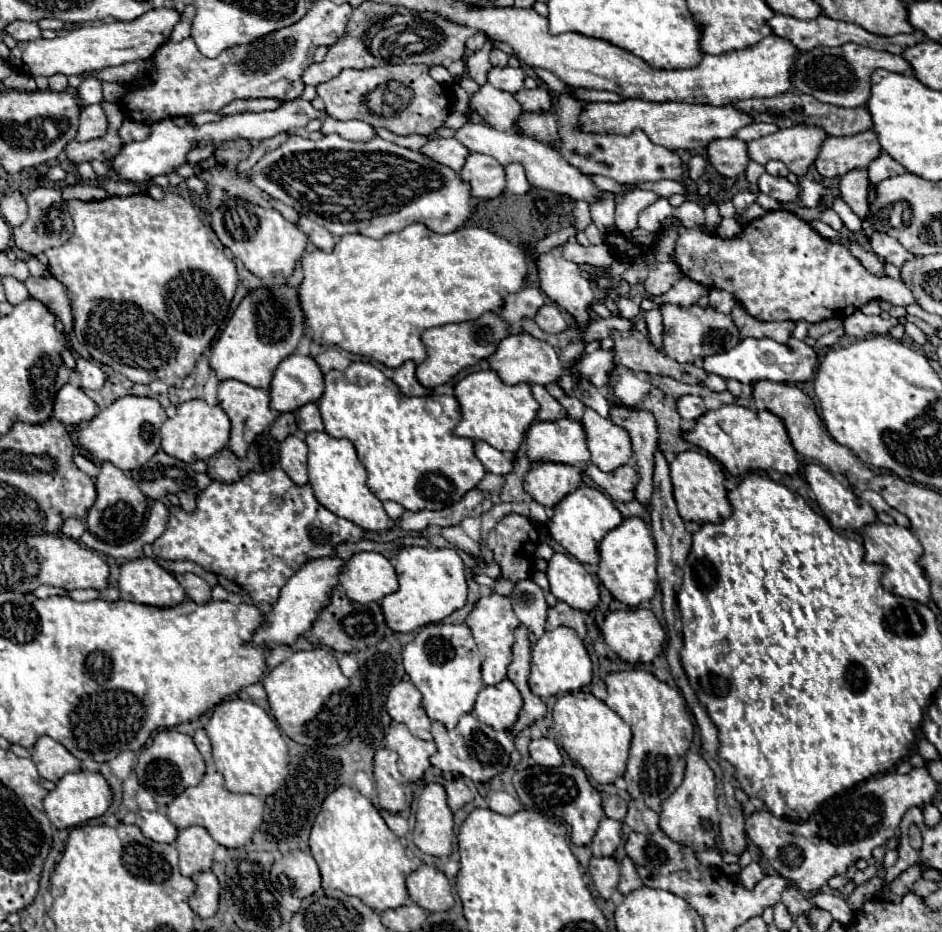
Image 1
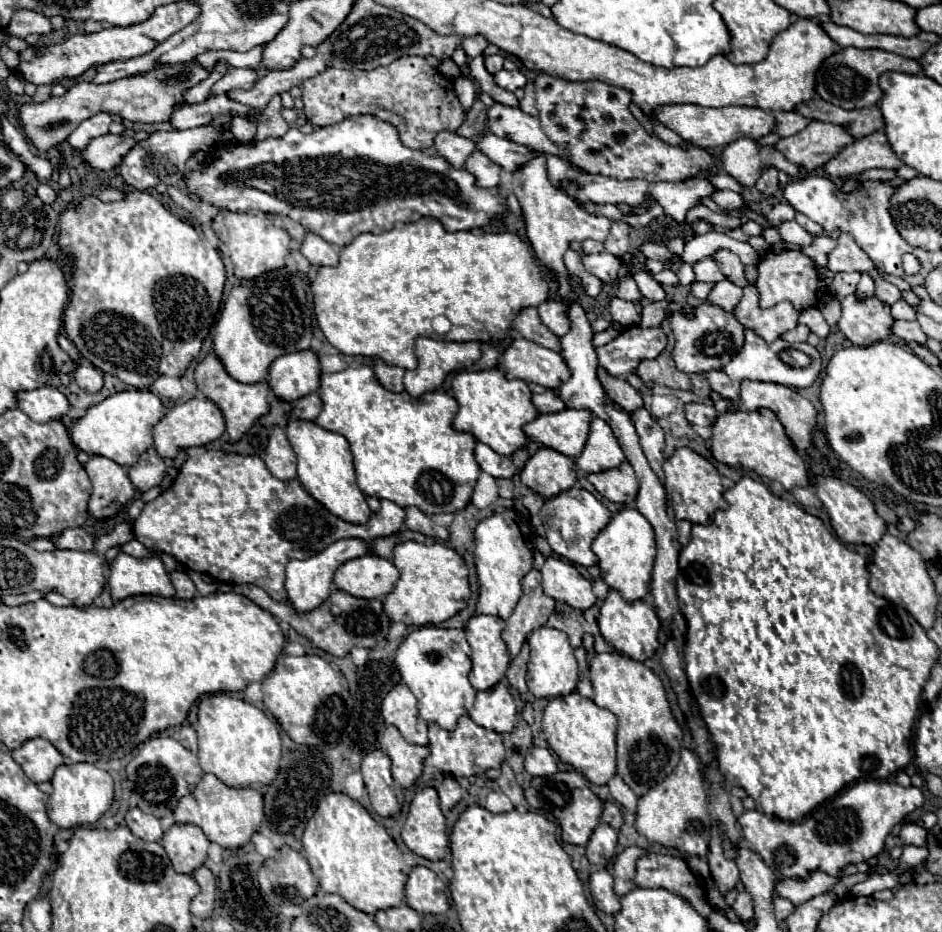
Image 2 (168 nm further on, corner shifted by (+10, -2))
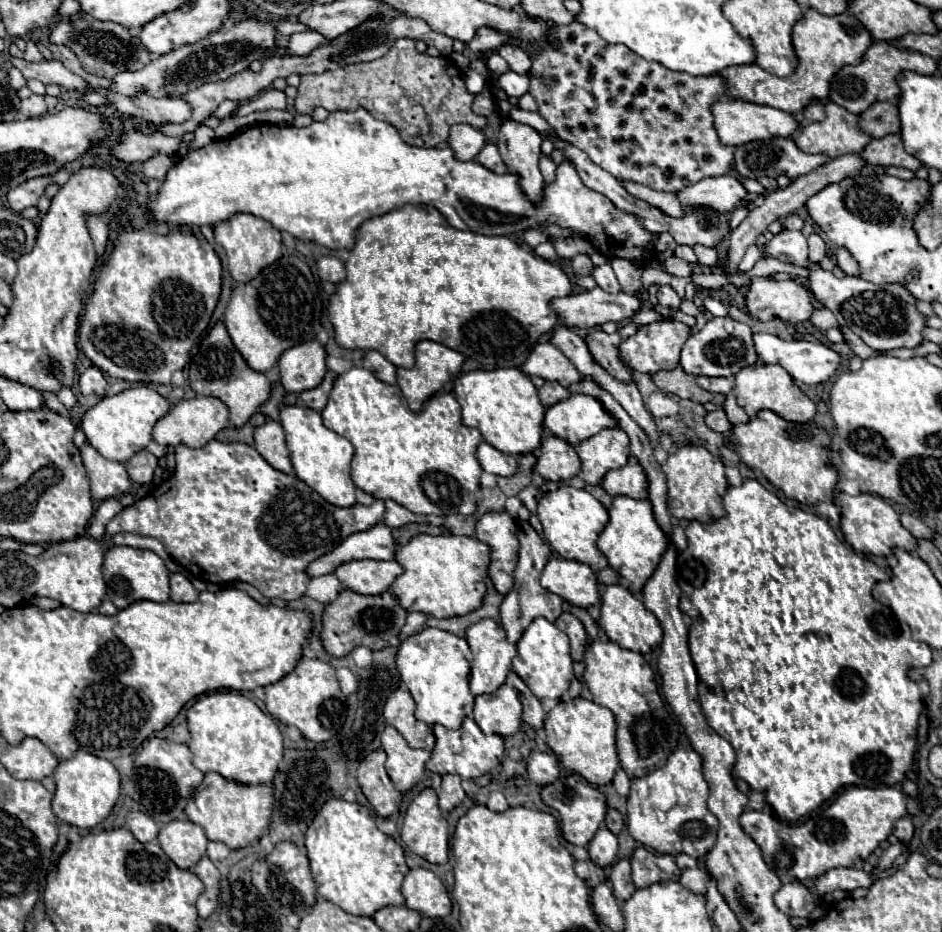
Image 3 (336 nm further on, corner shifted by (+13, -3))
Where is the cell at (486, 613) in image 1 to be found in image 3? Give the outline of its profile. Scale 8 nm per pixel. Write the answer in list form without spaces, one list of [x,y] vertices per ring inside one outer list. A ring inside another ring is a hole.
[[[482,619],[478,623],[474,623],[468,631],[466,631],[466,641],[472,649],[472,675],[470,675],[470,691],[474,695],[484,695],[484,693],[494,693],[504,681],[506,675],[512,667],[512,659],[516,655],[516,645],[506,641],[506,633],[504,629],[492,621],[492,619]]]

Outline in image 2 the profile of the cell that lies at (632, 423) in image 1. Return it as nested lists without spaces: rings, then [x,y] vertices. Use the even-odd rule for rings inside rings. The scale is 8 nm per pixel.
[[[601,368],[597,372],[597,376],[599,376],[599,382],[605,388],[607,398],[613,400],[617,406],[621,406],[629,416],[633,416],[643,406],[641,394],[631,384],[623,382],[623,380],[611,376],[611,374],[605,374],[605,370],[601,370]]]

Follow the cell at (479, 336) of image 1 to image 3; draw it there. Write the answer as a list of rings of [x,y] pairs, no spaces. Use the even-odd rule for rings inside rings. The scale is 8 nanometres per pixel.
[[[420,341],[416,345],[416,365],[412,369],[396,369],[398,387],[402,389],[402,393],[408,401],[408,407],[412,411],[418,411],[424,405],[424,401],[428,401],[434,393],[438,393],[444,387],[444,383],[448,383],[452,379],[452,375],[460,373],[462,361],[464,361],[464,357],[458,351],[454,351],[442,343]]]

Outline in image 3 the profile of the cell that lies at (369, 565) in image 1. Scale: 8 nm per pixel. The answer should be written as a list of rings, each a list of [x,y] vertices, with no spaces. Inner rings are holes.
[[[348,561],[342,563],[334,575],[352,591],[362,595],[378,595],[386,591],[402,573],[398,561]]]

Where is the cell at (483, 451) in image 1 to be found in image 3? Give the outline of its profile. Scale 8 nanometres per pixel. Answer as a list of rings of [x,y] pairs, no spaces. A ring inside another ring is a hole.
[[[482,441],[478,445],[478,453],[476,453],[480,465],[484,471],[488,473],[494,473],[494,475],[502,475],[502,477],[510,477],[516,473],[518,469],[518,463],[516,463],[516,457],[514,455],[508,455],[508,453],[502,453],[498,449],[494,449],[490,443]]]

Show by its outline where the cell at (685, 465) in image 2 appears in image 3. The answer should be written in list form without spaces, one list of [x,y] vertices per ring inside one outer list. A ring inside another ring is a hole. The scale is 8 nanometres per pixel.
[[[682,445],[676,453],[668,457],[662,465],[668,483],[668,511],[680,521],[700,521],[712,523],[726,515],[722,497],[728,489],[728,481],[724,475],[724,463],[720,457],[714,457],[706,447],[700,445]]]

